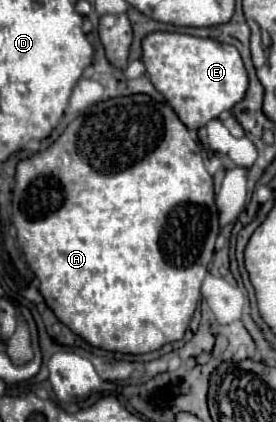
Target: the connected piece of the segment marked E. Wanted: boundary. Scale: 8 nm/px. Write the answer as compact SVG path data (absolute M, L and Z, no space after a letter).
M153 32L143 40L141 60L145 62L147 76L155 88L167 98L169 106L191 132L239 104L249 86L247 70L237 48L211 38L177 32Z

